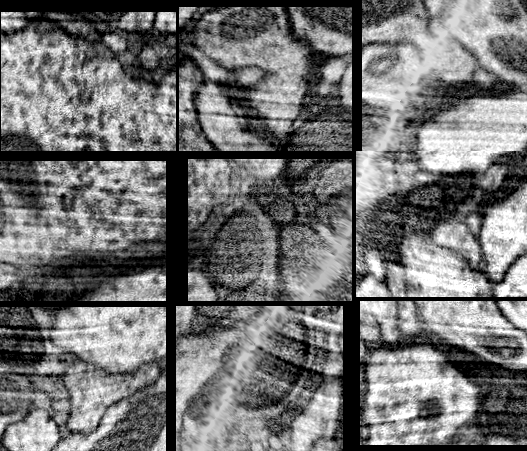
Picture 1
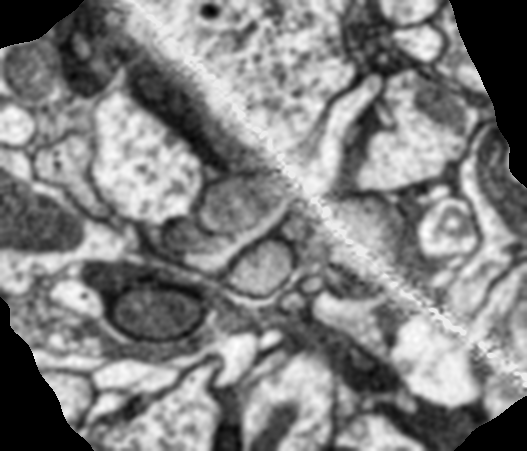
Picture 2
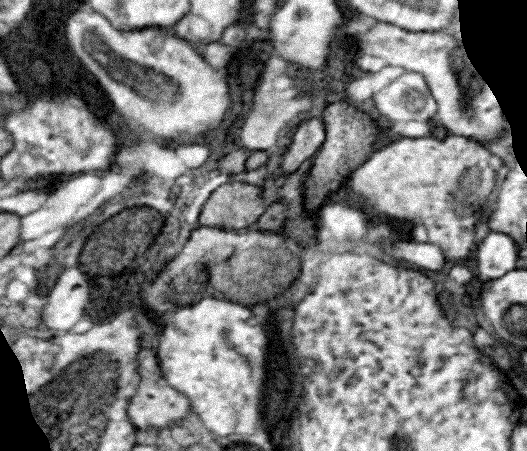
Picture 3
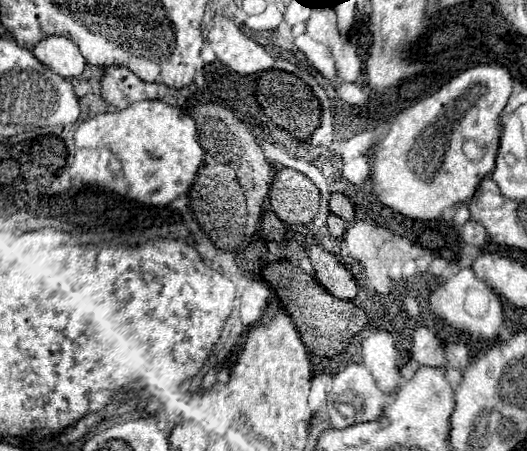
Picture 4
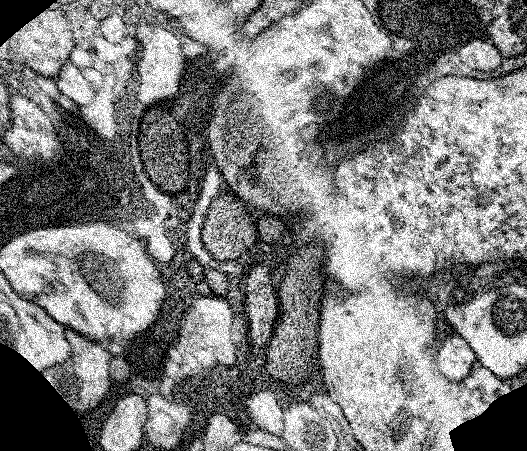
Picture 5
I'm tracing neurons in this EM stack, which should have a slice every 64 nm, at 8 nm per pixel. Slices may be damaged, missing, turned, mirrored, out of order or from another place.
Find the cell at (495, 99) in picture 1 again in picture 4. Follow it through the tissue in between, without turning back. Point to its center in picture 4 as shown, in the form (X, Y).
(465, 301)

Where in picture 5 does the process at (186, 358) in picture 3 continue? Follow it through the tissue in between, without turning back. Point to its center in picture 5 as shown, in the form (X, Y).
(302, 67)

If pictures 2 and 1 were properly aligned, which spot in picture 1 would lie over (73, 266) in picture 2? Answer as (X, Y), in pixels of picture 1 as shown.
(183, 415)

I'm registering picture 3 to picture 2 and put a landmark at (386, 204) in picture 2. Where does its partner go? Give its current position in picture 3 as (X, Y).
(369, 145)

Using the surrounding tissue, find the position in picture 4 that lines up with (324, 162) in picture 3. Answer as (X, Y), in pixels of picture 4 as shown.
(312, 294)

